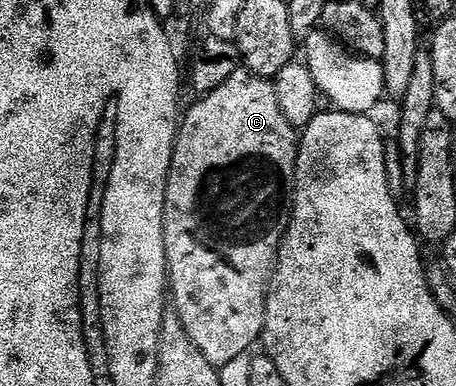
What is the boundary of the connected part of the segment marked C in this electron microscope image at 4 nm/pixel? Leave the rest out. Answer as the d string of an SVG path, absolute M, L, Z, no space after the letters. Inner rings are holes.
M240 69L220 85L220 89L209 91L201 96L190 108L185 108L178 124L178 136L174 139L174 156L170 162L169 214L166 215L166 235L164 241L169 248L168 261L173 272L174 284L169 286L169 298L172 309L180 317L180 325L184 325L184 333L192 337L192 345L208 357L214 367L222 368L240 354L251 350L253 343L257 344L262 338L264 321L266 320L266 297L271 278L274 274L274 264L278 257L278 247L282 244L282 235L286 231L286 224L290 218L290 204L292 202L292 180L294 166L298 160L299 136L292 125L284 119L280 104L276 97L273 82L261 79L259 75L245 69Z

